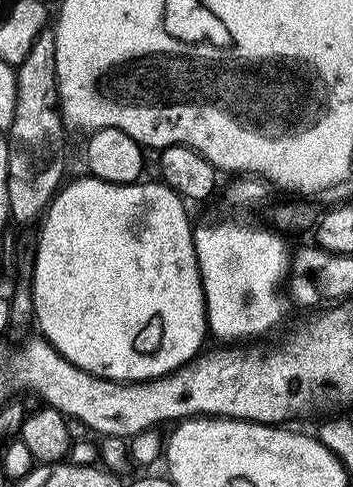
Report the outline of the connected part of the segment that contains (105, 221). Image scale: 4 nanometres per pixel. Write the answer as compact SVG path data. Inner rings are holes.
M94 177L86 178L77 179L74 183L72 181L66 182L61 190L54 195L52 203L49 204L43 216L43 222L40 224L40 227L42 226L41 239L38 238L36 240L36 259L34 261L33 273L33 299L36 326L38 328L41 326L40 334L48 338L49 342L57 348L60 355L72 356L74 354L73 343L78 343L87 354L93 355L96 351L104 349L105 338L109 335L109 327L113 327L117 323L117 319L113 315L109 315L105 319L104 313L97 311L97 307L103 306L105 299L109 299L109 303L113 307L119 306L121 299L129 299L129 331L133 334L129 339L130 367L122 369L120 378L125 381L158 379L161 375L171 373L176 367L181 367L184 363L189 362L189 360L197 358L199 352L202 350L201 342L207 339L205 298L203 297L201 274L197 268L197 254L195 253L195 245L193 244L194 224L192 222L189 223L189 215L185 212L185 207L187 207L186 200L182 199L180 195L176 195L163 181L156 181L157 183L143 183L144 181L108 183L106 180L96 179ZM61 302L73 303L73 311L77 314L78 321L81 322L81 331L73 331L70 335L65 331L53 331L53 322L57 319L57 303Z

